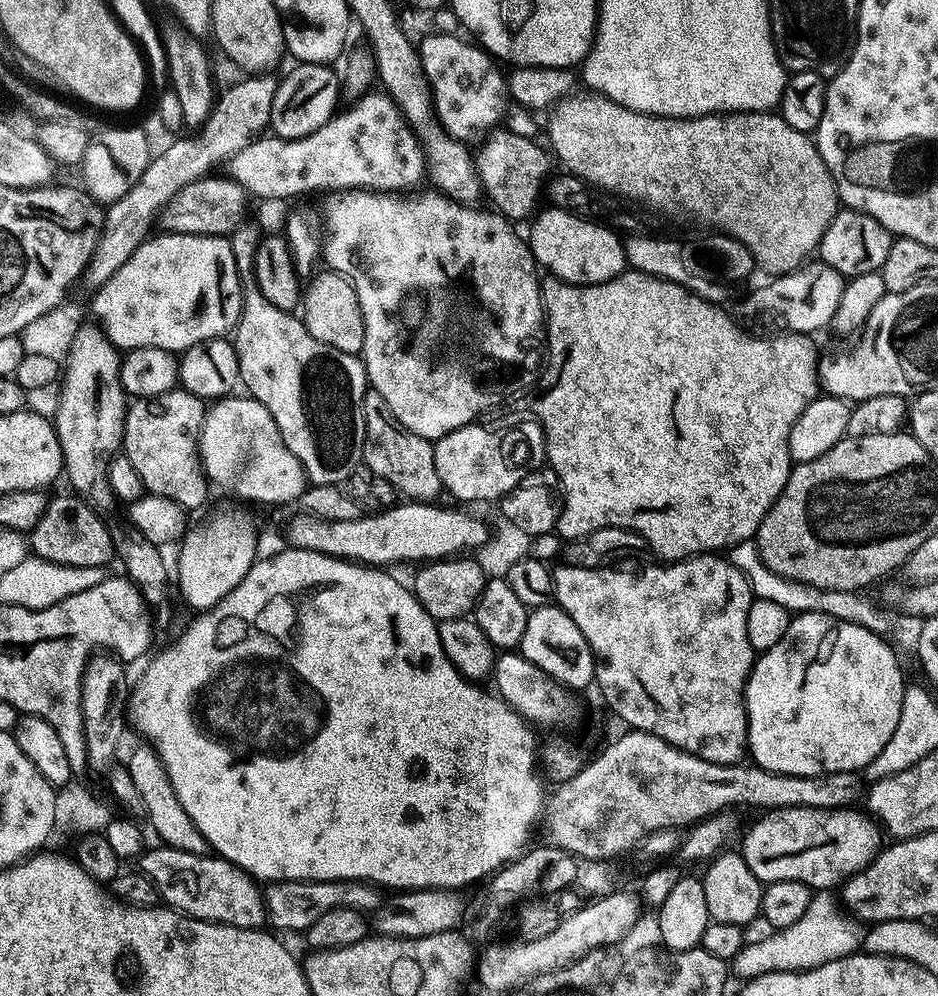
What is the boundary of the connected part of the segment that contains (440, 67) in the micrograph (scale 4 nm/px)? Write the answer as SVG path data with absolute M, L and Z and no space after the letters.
M444 30L438 32L437 36L419 41L420 65L430 94L432 90L432 104L440 119L439 127L454 140L471 142L483 132L491 133L497 127L495 124L509 115L508 81L505 73L496 69L497 61L483 48L464 40L456 44L455 38L448 36L452 34Z

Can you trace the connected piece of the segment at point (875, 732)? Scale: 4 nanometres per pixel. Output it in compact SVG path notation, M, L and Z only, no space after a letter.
M801 612L792 616L782 642L759 653L744 687L744 705L748 711L748 752L755 767L776 775L821 777L840 772L859 773L890 742L898 714L902 714L902 698L906 681L889 641L875 632L838 618L817 612Z

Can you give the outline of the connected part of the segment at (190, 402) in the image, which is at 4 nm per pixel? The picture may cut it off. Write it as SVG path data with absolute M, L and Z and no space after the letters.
M183 390L163 392L151 398L136 398L129 403L124 419L123 447L137 481L142 482L145 489L152 484L170 486L177 496L176 503L181 506L203 502L210 485L207 479L202 478L199 455L194 454L198 448L201 419L201 401Z

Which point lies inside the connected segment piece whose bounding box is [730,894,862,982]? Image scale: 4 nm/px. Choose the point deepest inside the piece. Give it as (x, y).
(821, 935)

